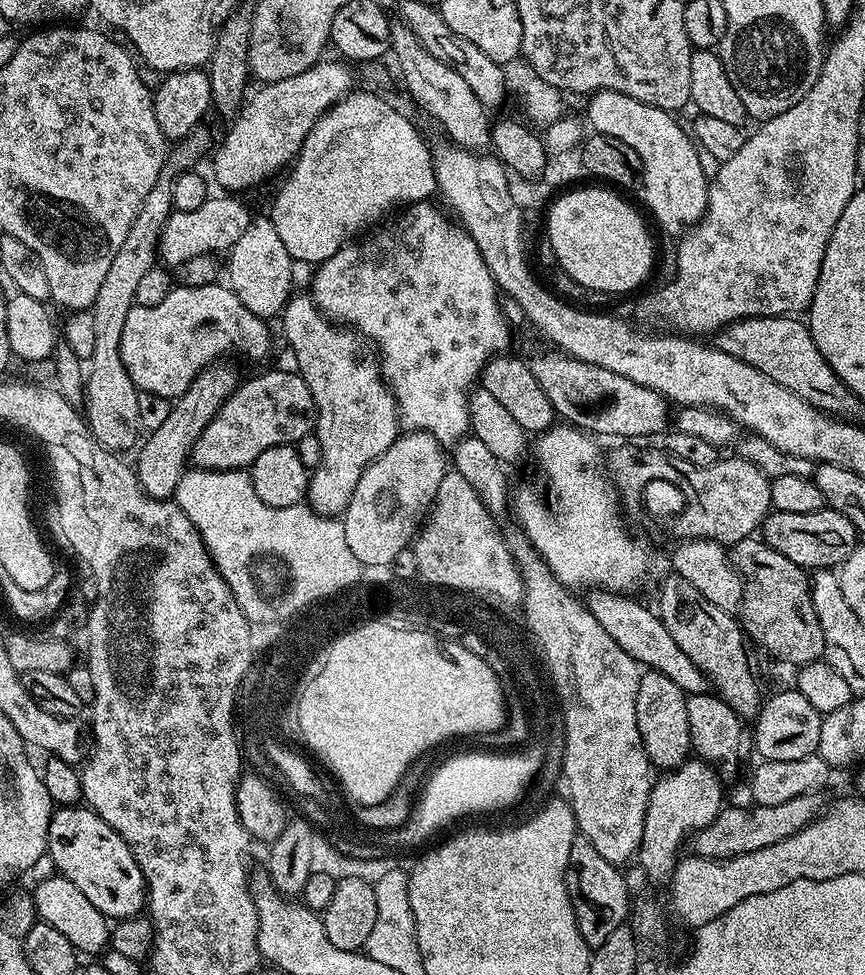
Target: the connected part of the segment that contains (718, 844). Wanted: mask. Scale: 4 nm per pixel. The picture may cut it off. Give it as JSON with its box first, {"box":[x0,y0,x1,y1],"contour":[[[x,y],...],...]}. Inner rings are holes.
{"box":[691,792,825,860],"contour":[[[811,792],[798,794],[798,798],[790,798],[790,802],[782,802],[782,806],[762,806],[753,803],[752,808],[720,809],[716,817],[709,819],[705,828],[700,828],[692,836],[691,851],[698,856],[711,860],[729,860],[742,854],[750,854],[754,850],[762,850],[762,846],[774,846],[774,842],[782,842],[782,838],[790,838],[790,834],[798,834],[810,821],[816,819],[825,807],[823,795]]]}

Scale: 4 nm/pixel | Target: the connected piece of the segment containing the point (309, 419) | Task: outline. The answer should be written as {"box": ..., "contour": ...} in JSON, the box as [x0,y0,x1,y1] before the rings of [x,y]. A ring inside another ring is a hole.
{"box":[191,370,316,470],"contour":[[[295,370],[264,372],[237,383],[236,393],[214,414],[192,447],[191,463],[206,470],[248,470],[270,446],[296,445],[316,431],[316,403],[310,386]]]}

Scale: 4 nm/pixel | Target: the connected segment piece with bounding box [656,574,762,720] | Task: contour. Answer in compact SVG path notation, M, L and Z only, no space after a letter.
M670 574L663 582L656 610L678 648L690 655L690 660L705 672L709 683L727 704L743 719L755 717L762 703L760 686L748 654L748 640L741 623L731 614L719 610L690 582Z

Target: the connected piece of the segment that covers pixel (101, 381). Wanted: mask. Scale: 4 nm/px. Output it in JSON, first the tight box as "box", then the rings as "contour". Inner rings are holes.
{"box":[84,126,213,452],"contour":[[[201,126],[191,132],[184,140],[175,145],[176,148],[167,153],[164,168],[161,170],[157,182],[151,187],[151,192],[146,196],[134,224],[127,234],[126,240],[114,261],[110,264],[110,270],[102,280],[101,289],[92,303],[91,312],[94,314],[94,354],[88,359],[88,368],[85,379],[85,403],[84,416],[88,421],[88,428],[92,436],[104,448],[115,452],[123,452],[137,445],[138,434],[141,433],[140,415],[138,414],[139,388],[130,378],[129,371],[121,358],[121,338],[123,327],[126,326],[126,317],[135,307],[138,290],[144,280],[157,263],[161,232],[165,222],[173,212],[173,186],[181,172],[187,172],[197,167],[196,163],[209,155],[213,147],[212,140],[208,137],[207,127]]]}

